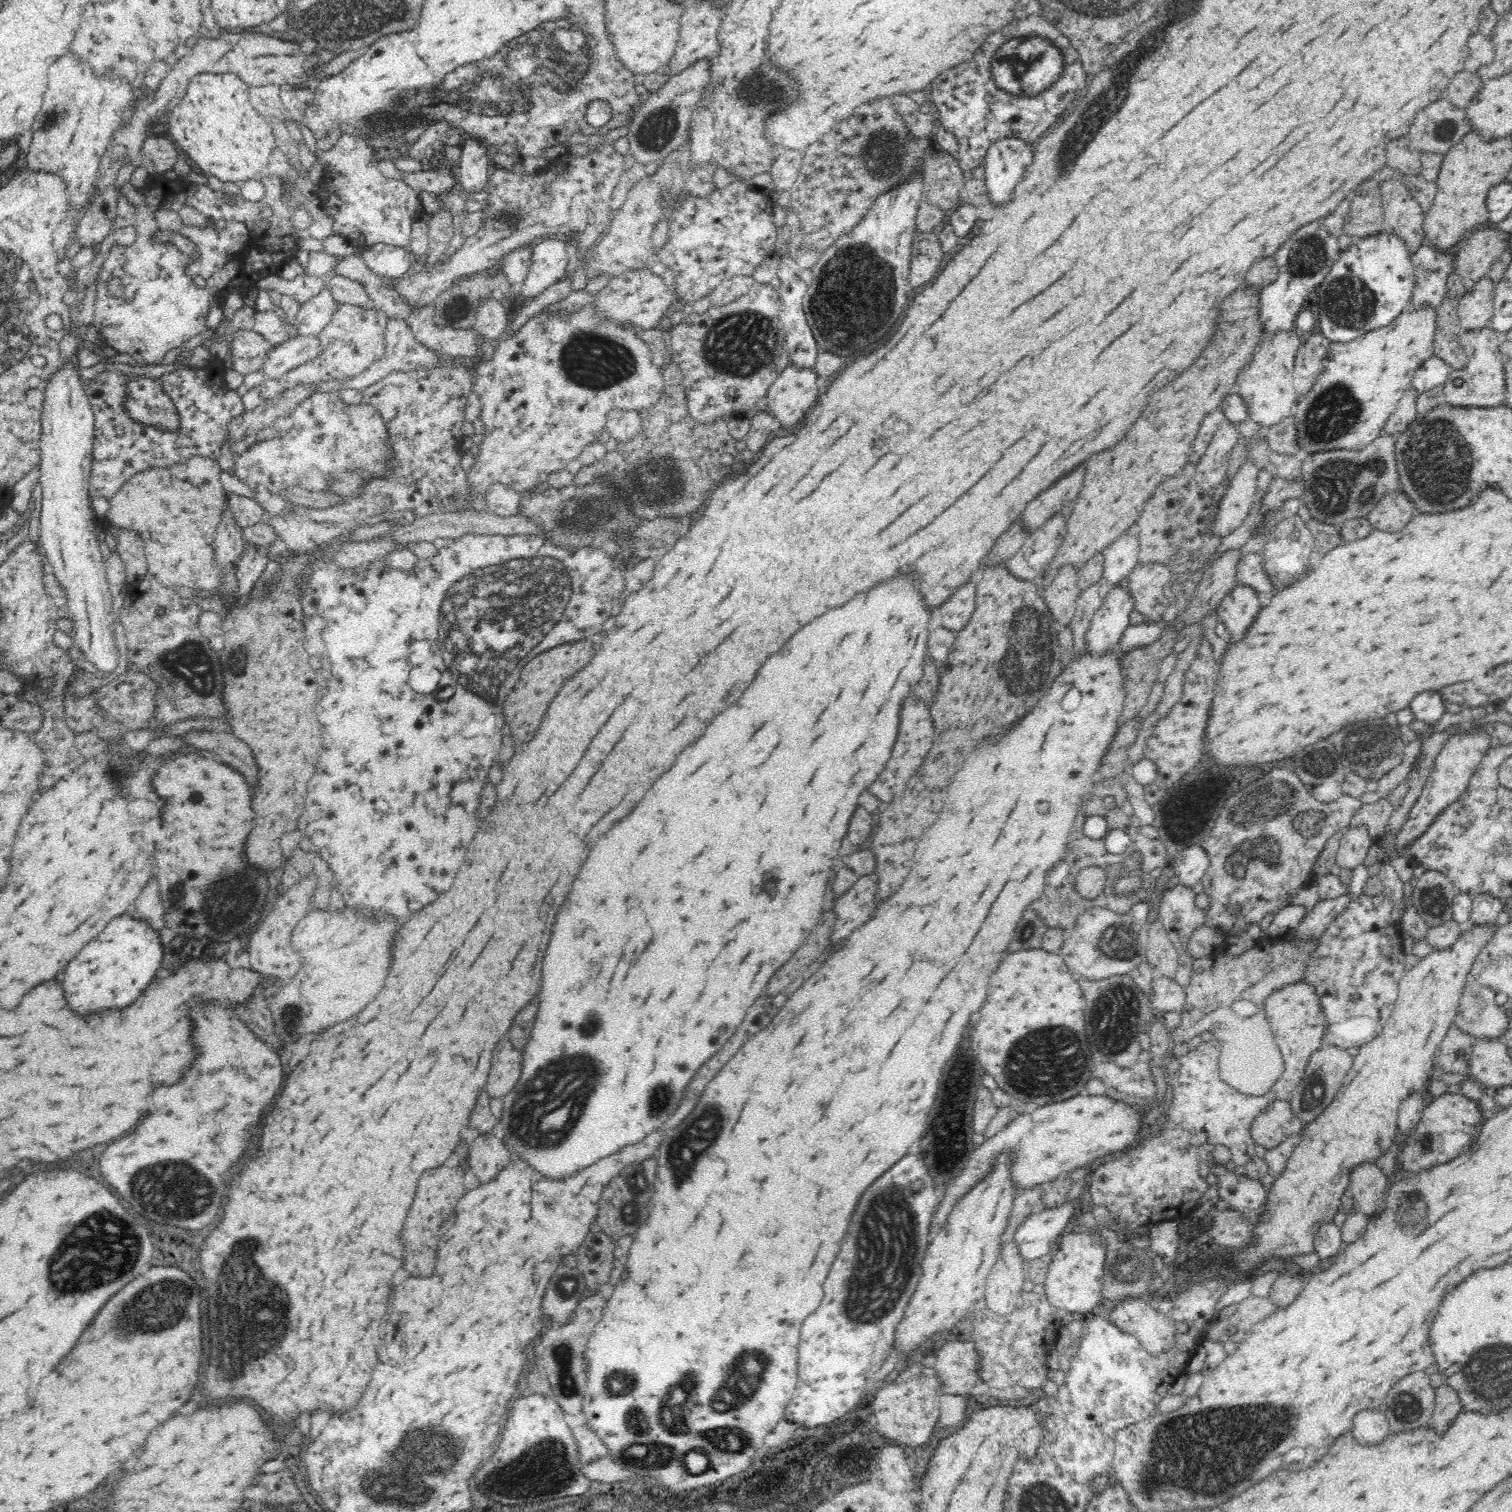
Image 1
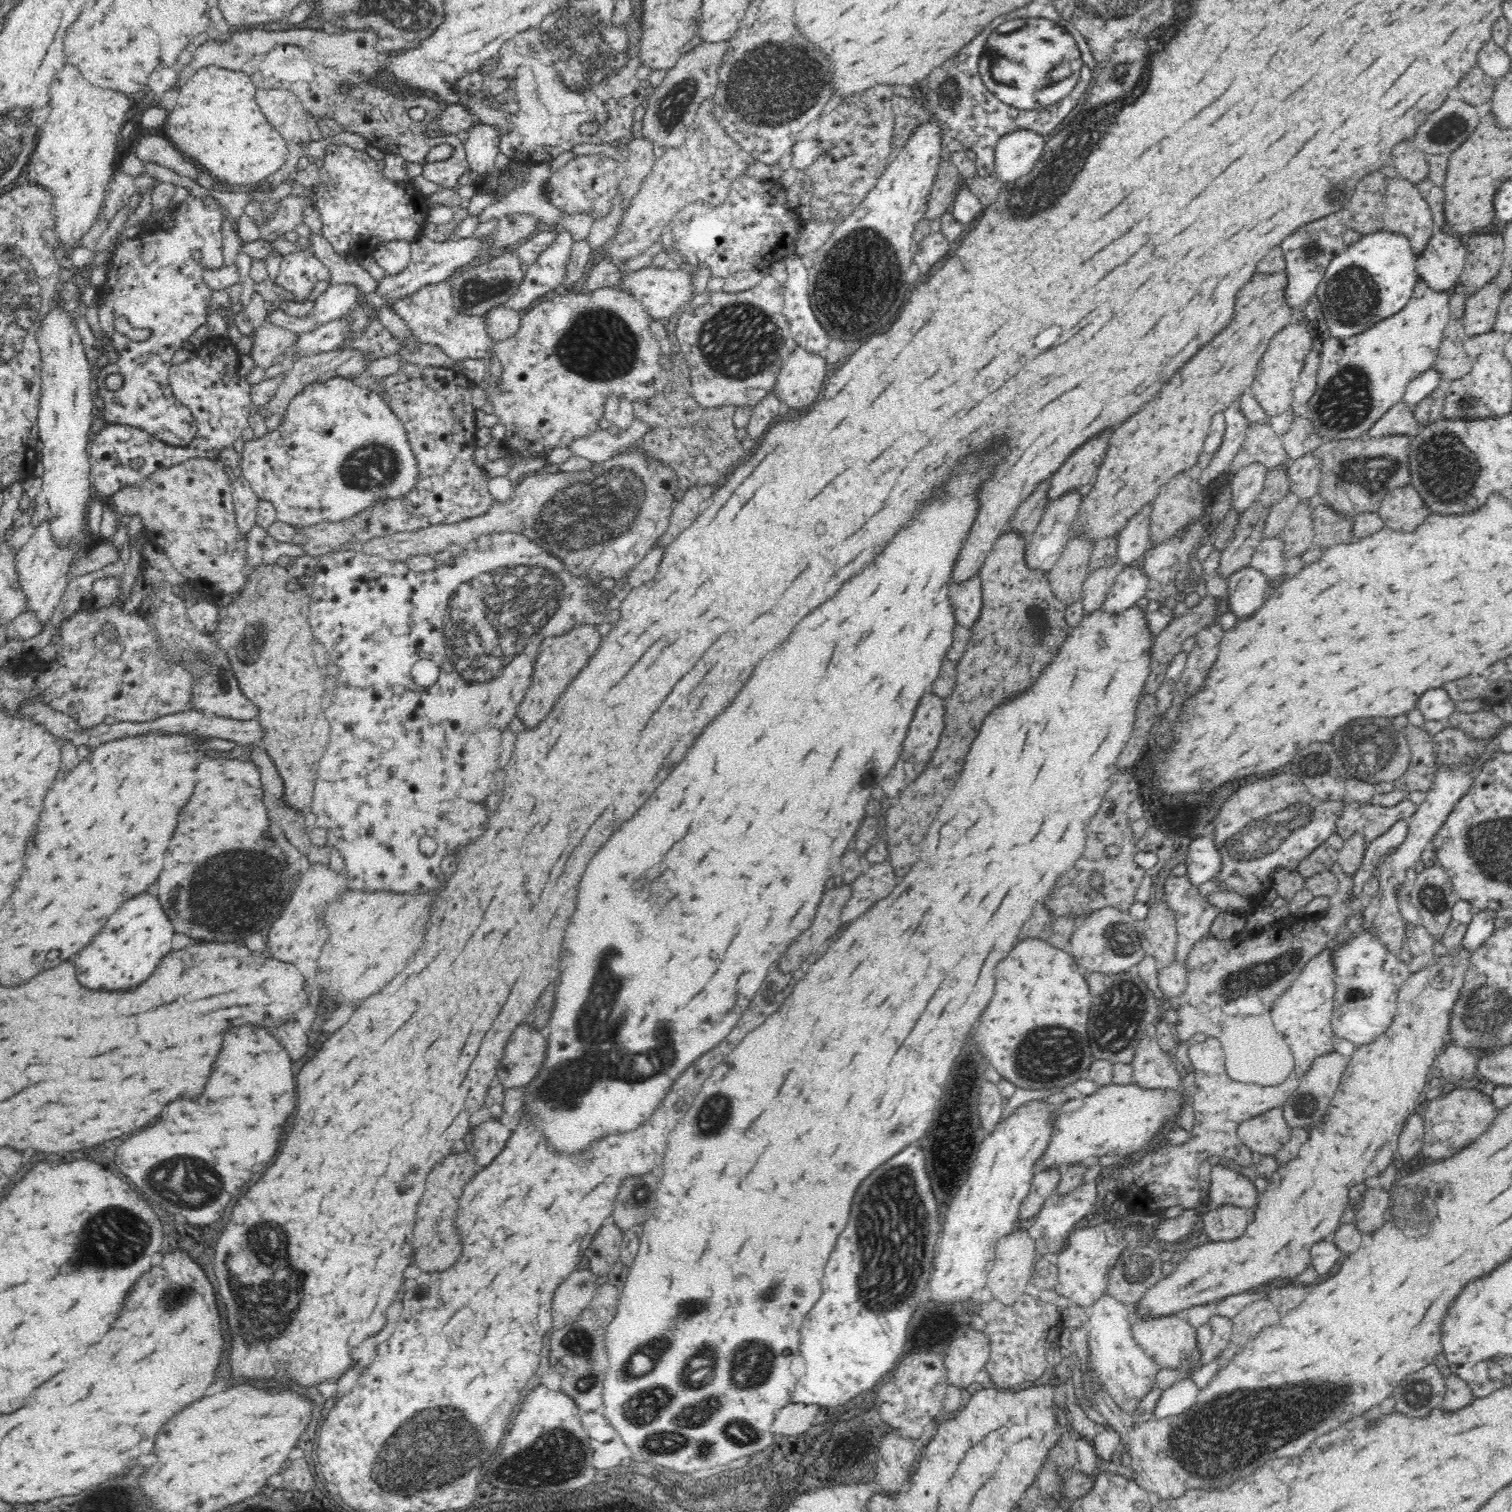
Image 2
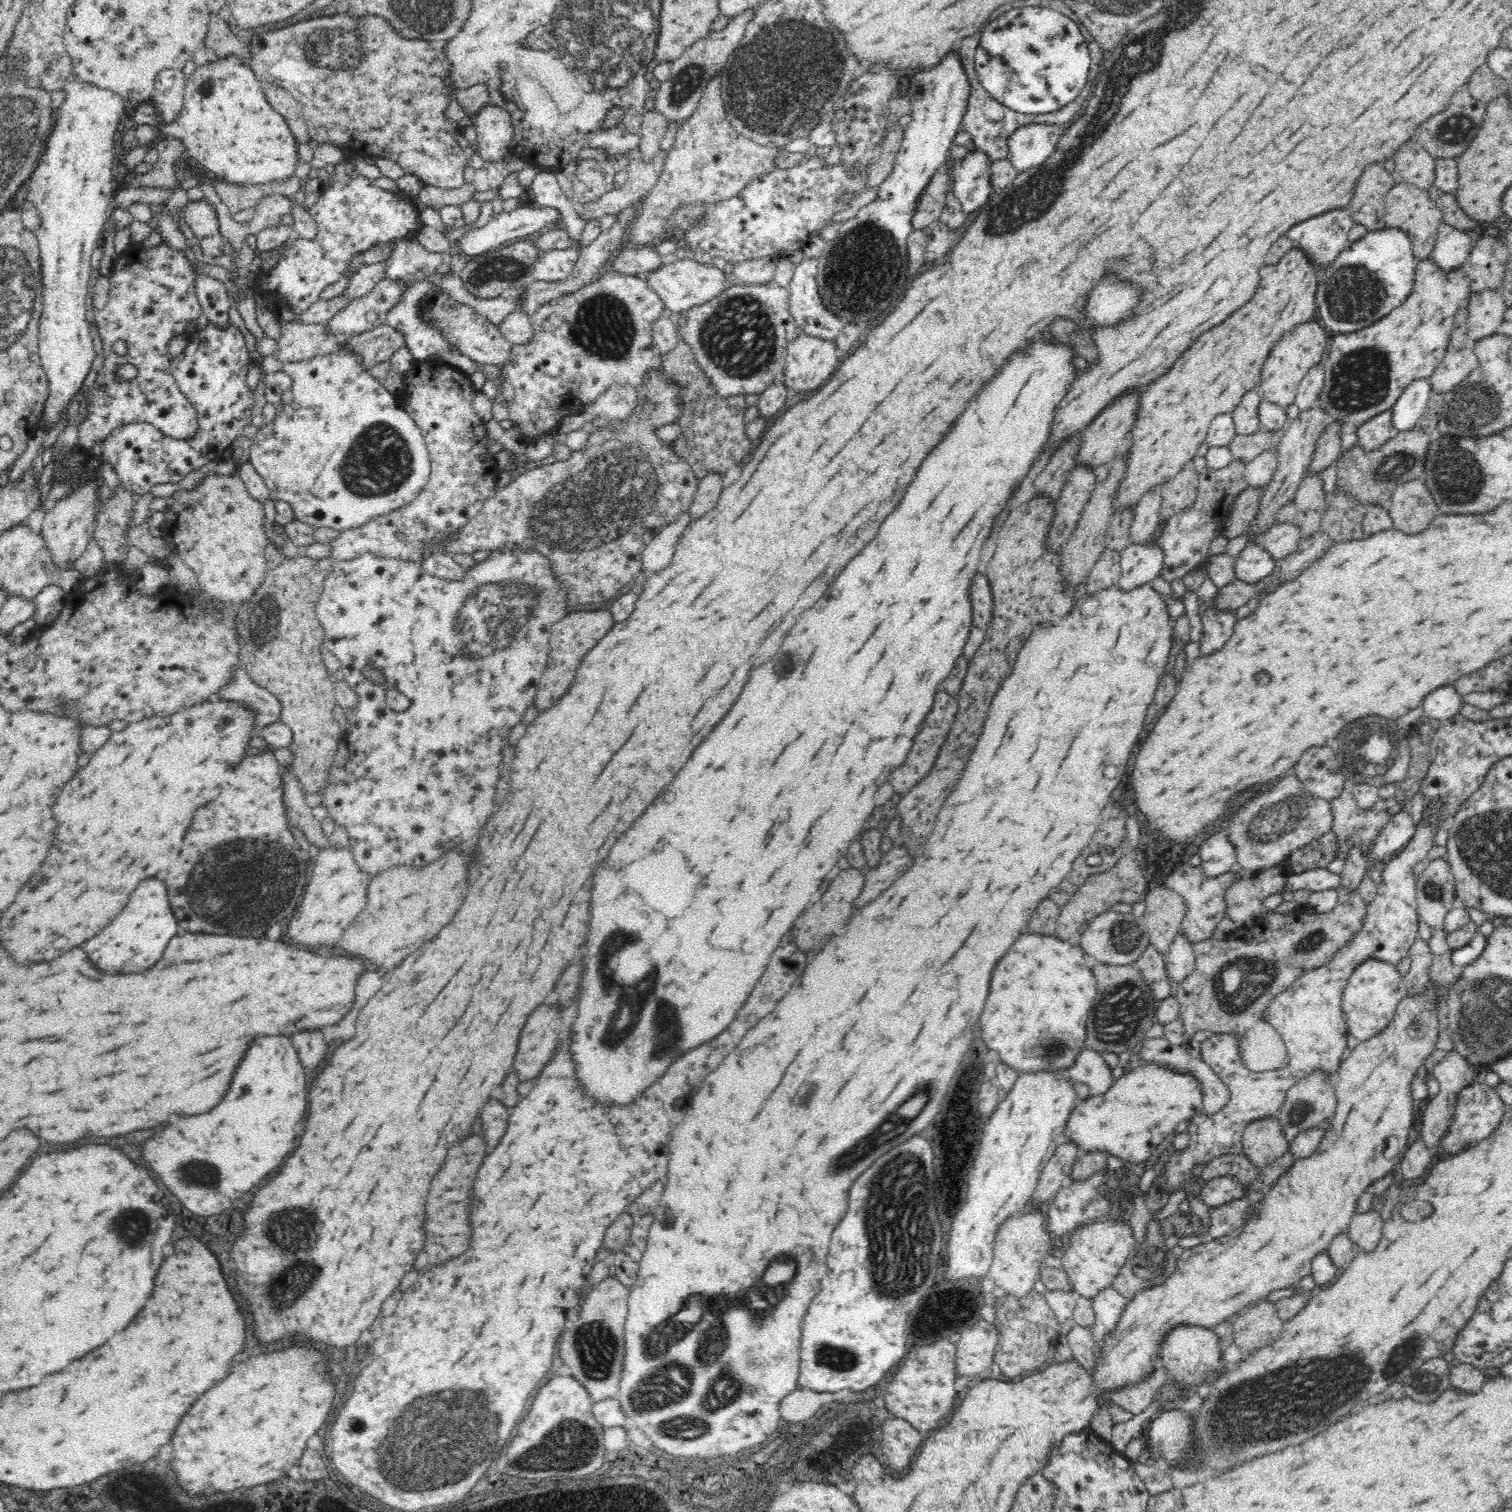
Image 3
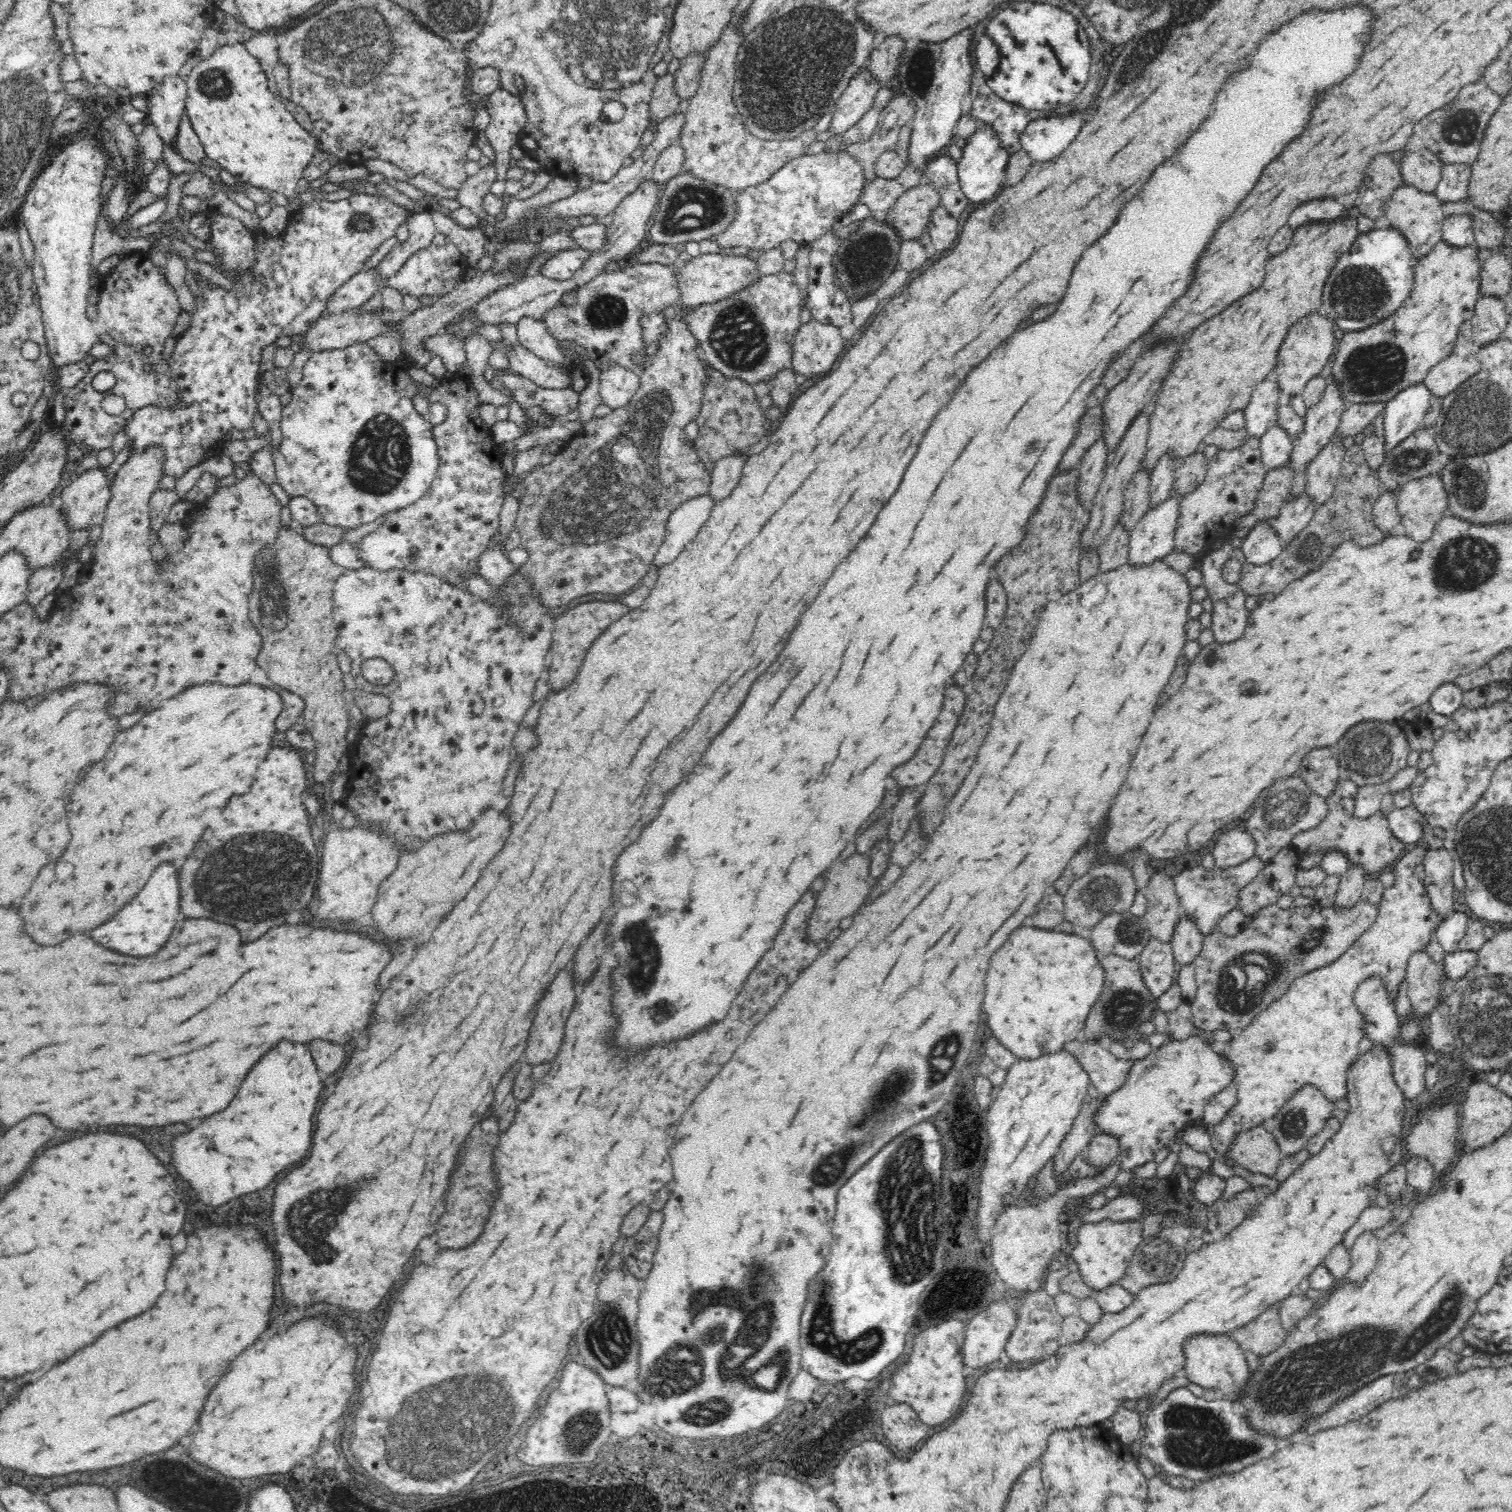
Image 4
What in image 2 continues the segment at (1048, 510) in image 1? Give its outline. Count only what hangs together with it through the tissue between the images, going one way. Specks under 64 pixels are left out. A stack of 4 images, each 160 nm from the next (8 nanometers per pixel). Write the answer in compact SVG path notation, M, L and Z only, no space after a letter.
M1110 432L1100 434L1098 438L1086 442L1080 450L1076 450L1068 464L1062 464L1062 468L1050 478L1048 498L1056 500L1062 494L1076 490L1096 478L1096 470L1102 464L1102 458L1108 448L1108 436Z

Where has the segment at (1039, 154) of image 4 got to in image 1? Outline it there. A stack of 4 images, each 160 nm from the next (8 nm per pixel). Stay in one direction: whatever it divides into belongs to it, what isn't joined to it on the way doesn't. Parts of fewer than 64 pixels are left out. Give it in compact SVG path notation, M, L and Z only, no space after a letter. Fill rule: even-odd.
M1016 137L993 142L987 150L984 185L987 196L996 204L1010 202L1010 194L1022 180L1022 174L1032 164L1032 146ZM990 192L990 194L988 194Z

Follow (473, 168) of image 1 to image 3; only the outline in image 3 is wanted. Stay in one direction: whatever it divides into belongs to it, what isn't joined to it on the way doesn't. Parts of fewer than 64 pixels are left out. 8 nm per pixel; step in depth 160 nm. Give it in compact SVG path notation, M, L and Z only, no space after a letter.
M486 105L472 118L476 131L475 151L485 162L498 162L508 154L514 136L510 113L494 105Z

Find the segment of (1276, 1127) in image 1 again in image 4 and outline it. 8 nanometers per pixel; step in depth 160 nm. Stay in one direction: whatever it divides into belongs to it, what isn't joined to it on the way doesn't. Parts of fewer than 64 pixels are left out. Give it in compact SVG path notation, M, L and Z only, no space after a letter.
M1260 1125L1237 1134L1226 1156L1233 1158L1237 1165L1245 1168L1247 1171L1272 1177L1276 1172L1276 1168L1278 1168L1282 1154L1273 1134L1266 1130L1263 1125Z

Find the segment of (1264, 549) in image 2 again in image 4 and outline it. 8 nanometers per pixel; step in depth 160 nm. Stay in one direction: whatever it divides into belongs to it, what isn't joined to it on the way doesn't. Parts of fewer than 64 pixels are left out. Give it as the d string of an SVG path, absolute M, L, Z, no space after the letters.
M1306 494L1284 504L1272 522L1274 533L1278 535L1280 542L1287 545L1294 540L1294 537L1309 525L1315 511Z

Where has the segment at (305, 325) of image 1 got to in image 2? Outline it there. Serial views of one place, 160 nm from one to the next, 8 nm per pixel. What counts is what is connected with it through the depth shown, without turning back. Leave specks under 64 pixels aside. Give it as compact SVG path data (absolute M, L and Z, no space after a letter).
M331 284L326 292L322 292L313 302L310 313L317 327L326 326L342 317L348 316L357 299L362 297L359 289L350 284Z

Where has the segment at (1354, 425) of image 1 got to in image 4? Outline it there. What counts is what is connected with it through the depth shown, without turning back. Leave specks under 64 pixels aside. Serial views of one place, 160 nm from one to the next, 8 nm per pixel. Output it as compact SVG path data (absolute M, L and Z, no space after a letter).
M1441 240L1427 255L1415 260L1414 287L1400 309L1368 329L1344 332L1339 340L1338 352L1333 355L1334 364L1329 377L1329 381L1340 386L1340 397L1344 404L1386 404L1401 390L1422 383L1428 371L1452 353L1460 330L1468 325L1474 315L1478 297L1482 295L1477 248L1478 246L1456 248Z

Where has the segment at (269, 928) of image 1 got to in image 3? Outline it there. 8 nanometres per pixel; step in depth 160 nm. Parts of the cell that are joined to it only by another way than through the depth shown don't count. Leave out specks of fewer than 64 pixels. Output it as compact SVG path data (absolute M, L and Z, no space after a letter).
M326 847L319 849L316 862L312 866L312 876L308 880L300 908L292 914L286 928L286 938L294 946L320 948L332 946L342 938L344 928L354 920L366 906L366 886L372 878L358 869L348 848Z

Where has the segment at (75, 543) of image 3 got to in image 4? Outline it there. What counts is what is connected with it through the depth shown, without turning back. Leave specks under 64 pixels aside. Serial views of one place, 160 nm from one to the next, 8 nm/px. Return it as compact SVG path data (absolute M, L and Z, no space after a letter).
M99 466L73 477L71 484L63 488L59 510L68 533L90 531L102 524L110 484L104 477L104 468Z

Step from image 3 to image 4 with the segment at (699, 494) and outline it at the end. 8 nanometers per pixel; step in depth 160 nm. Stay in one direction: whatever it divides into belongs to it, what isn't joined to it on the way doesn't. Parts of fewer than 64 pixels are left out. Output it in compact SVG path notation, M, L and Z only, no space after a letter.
M732 455L718 460L710 472L711 484L706 495L714 499L714 502L726 498L742 476L745 459L744 455Z

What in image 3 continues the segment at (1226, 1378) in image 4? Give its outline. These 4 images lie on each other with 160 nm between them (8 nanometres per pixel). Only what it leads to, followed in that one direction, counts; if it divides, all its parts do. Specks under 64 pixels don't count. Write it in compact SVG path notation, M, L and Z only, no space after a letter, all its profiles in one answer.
M1178 1324L1168 1330L1158 1346L1158 1358L1166 1368L1170 1379L1182 1385L1200 1386L1204 1380L1213 1381L1220 1375L1220 1340L1211 1328L1198 1325Z

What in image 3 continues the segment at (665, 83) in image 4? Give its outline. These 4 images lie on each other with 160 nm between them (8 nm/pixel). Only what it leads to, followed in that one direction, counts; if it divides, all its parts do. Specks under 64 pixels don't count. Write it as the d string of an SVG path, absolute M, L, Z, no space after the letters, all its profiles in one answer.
M656 111L645 112L641 120L640 142L637 146L640 151L640 161L652 162L660 151L660 142L668 129L668 120Z

